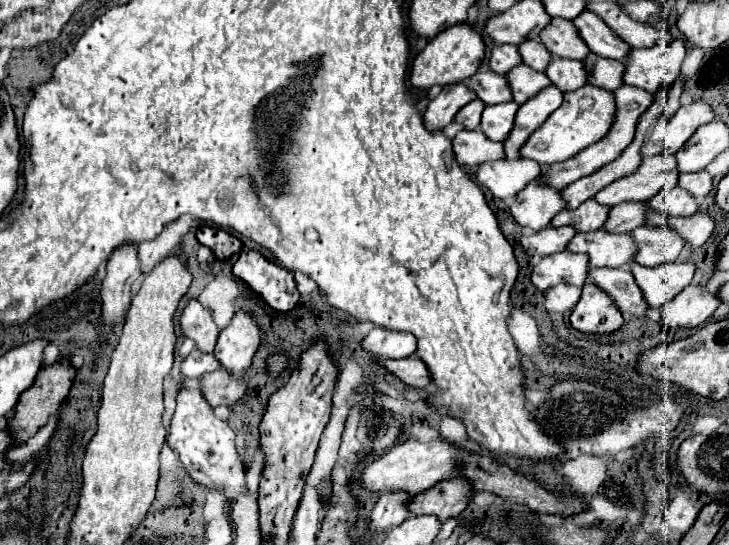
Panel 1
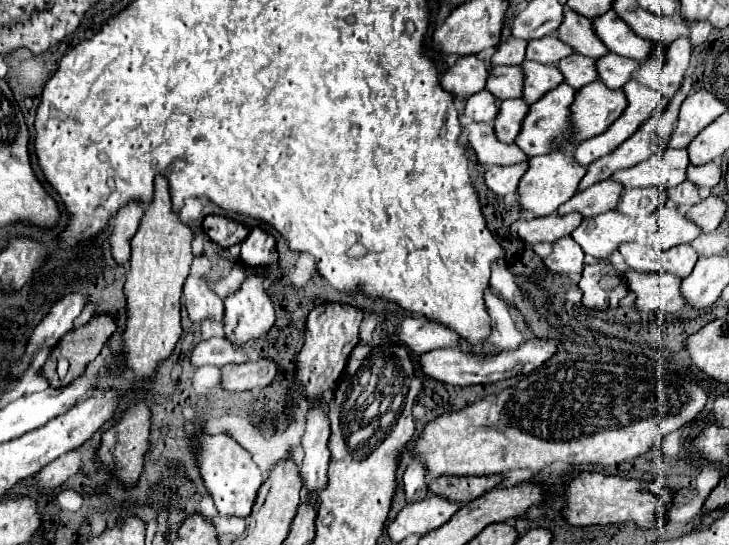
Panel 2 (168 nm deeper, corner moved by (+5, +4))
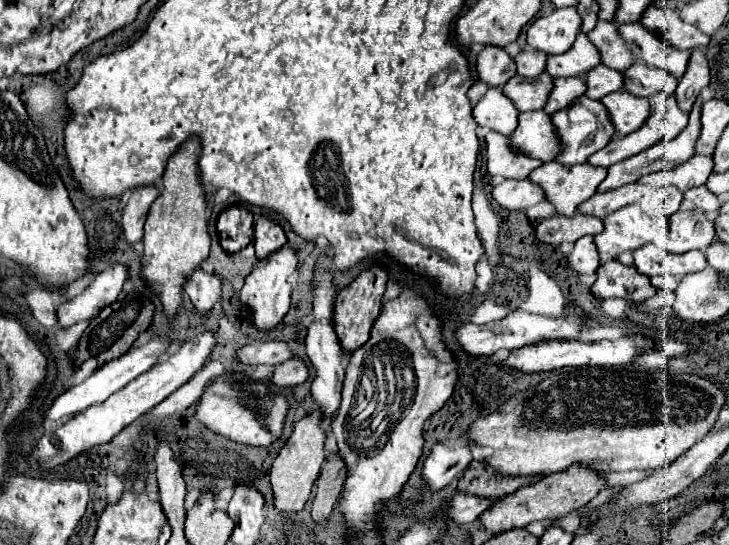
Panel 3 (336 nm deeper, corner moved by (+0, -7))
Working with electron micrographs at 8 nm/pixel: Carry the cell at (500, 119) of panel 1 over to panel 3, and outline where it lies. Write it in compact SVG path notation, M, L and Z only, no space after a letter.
M527 111L519 113L519 125L509 139L515 151L545 163L551 161L561 147L553 131L551 117L545 111Z

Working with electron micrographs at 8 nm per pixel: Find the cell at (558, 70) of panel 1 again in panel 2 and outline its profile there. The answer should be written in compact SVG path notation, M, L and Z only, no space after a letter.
M570 54L564 60L558 62L560 72L564 74L566 84L570 84L572 88L582 88L594 80L598 80L598 72L596 72L596 60L582 56L582 54Z

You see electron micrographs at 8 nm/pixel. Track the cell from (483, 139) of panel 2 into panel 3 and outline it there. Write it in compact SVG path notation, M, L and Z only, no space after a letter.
M489 131L487 137L487 171L491 177L505 179L527 179L533 169L541 163L537 159L527 159L523 153L515 153L509 137Z

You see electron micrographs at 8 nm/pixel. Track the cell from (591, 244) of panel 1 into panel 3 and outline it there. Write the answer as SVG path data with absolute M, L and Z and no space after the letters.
M627 205L603 219L603 233L595 235L595 245L599 253L609 253L613 259L623 251L639 249L649 239L651 219L643 215L637 205Z

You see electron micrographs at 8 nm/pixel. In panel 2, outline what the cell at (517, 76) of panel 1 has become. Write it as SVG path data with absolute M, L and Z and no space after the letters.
M526 60L522 64L522 68L524 68L524 74L526 74L524 100L528 104L534 104L546 92L550 92L552 88L556 88L558 84L564 82L564 76L558 70L558 66L546 66L546 64L538 64L538 62Z

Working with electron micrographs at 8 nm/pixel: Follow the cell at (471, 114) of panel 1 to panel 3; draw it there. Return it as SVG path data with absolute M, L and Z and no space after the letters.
M489 89L483 99L473 107L473 117L479 127L489 127L501 135L511 135L517 127L519 111L501 93L501 89Z

